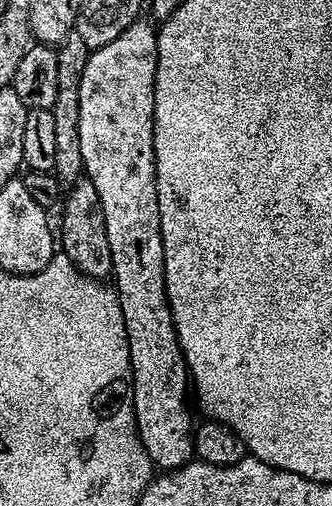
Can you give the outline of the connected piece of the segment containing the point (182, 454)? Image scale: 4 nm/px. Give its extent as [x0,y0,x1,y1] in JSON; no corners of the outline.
[80,18,195,473]

